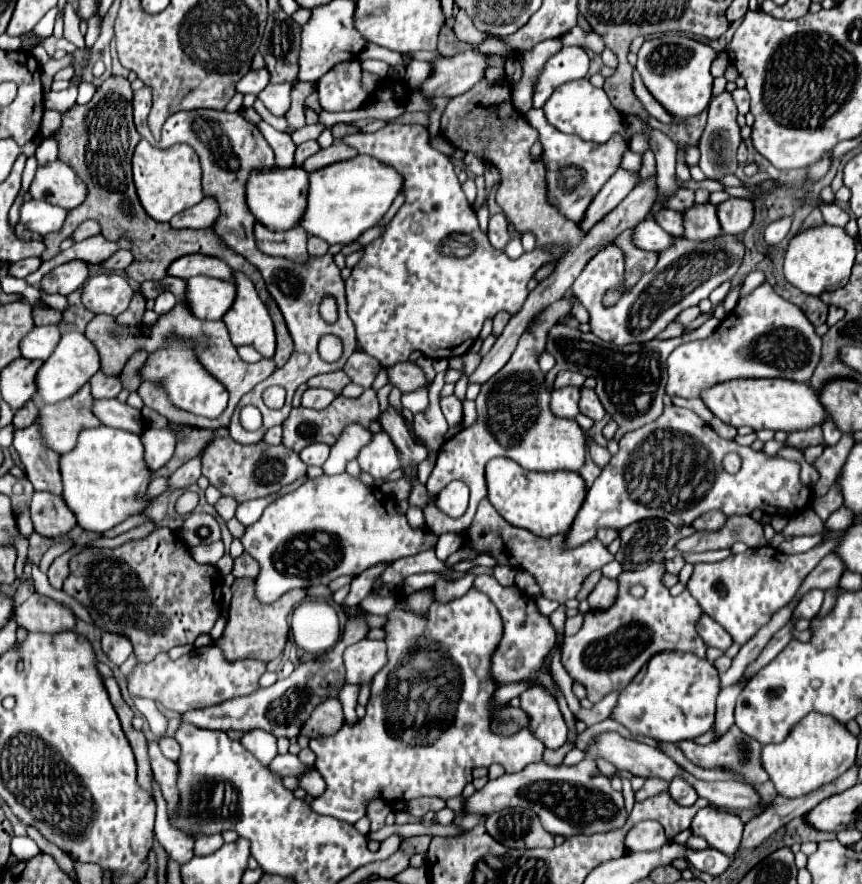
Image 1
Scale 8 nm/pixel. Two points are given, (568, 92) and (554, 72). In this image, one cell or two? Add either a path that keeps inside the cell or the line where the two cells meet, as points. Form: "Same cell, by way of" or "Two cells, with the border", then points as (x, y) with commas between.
Two cells, with the border (542, 109), (551, 98), (551, 95), (557, 90), (557, 87), (569, 81), (585, 78)

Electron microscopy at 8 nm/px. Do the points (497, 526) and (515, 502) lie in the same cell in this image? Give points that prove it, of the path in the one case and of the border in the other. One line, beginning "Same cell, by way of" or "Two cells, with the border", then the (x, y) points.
Two cells, with the border (488, 496), (493, 507), (515, 527), (522, 527), (532, 531), (535, 535), (540, 535), (542, 538), (552, 538), (553, 535), (565, 534)

